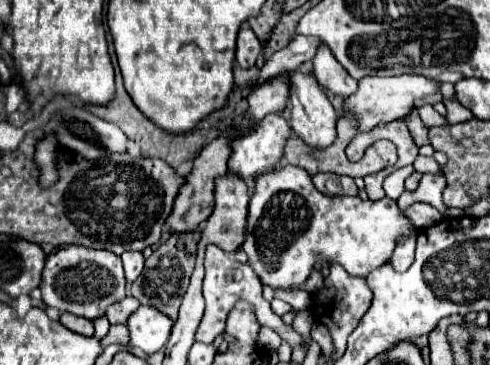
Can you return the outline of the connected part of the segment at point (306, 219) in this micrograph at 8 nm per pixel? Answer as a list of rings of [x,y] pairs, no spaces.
[[[286,164],[256,178],[254,194],[250,198],[248,232],[242,250],[248,254],[248,264],[264,284],[292,290],[292,286],[306,282],[318,258],[324,262],[340,262],[348,274],[368,276],[372,270],[390,260],[398,234],[408,234],[410,230],[414,230],[414,226],[402,218],[402,212],[392,198],[386,196],[374,202],[360,200],[358,196],[326,196],[314,188],[312,176],[304,168]]]

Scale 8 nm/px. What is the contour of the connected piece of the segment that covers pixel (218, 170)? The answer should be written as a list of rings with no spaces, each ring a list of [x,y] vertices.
[[[234,128],[222,132],[216,140],[212,140],[208,146],[204,146],[200,156],[194,160],[194,170],[190,172],[190,176],[186,176],[186,184],[180,188],[180,192],[174,200],[172,214],[166,220],[166,224],[170,226],[170,232],[176,232],[176,234],[192,232],[212,214],[212,210],[214,210],[214,180],[216,180],[216,176],[222,176],[228,172],[228,166],[226,166],[228,158],[230,158],[228,140],[232,136],[234,136]]]

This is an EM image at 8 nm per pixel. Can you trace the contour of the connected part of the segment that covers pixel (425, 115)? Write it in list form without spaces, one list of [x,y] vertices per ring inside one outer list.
[[[422,104],[422,106],[418,106],[418,114],[420,114],[420,118],[422,118],[422,122],[428,126],[428,128],[432,128],[432,126],[442,126],[442,124],[446,124],[446,120],[430,106],[430,104]]]

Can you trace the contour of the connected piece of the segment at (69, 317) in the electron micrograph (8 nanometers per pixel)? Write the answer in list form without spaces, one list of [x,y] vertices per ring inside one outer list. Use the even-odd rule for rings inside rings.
[[[64,312],[64,314],[60,316],[60,322],[62,322],[68,330],[78,332],[78,334],[82,334],[82,336],[92,336],[92,334],[94,334],[94,324],[92,324],[92,320],[88,320],[88,318],[82,318],[82,316]]]

